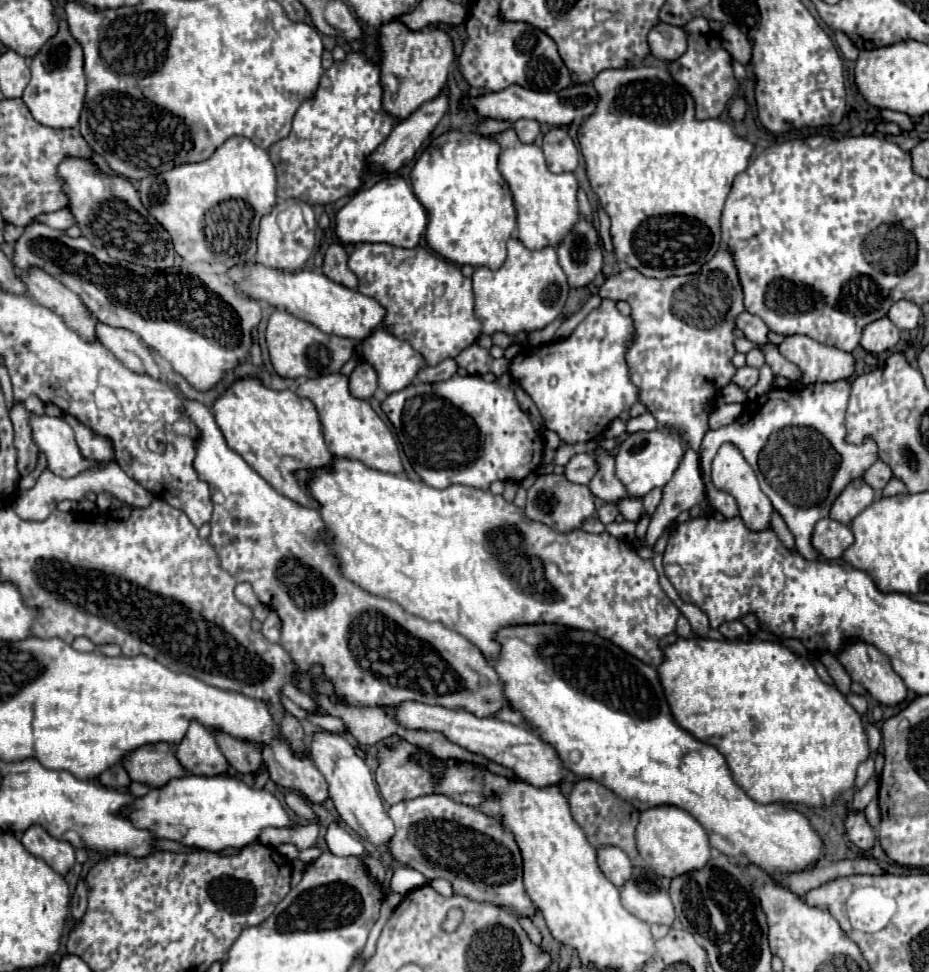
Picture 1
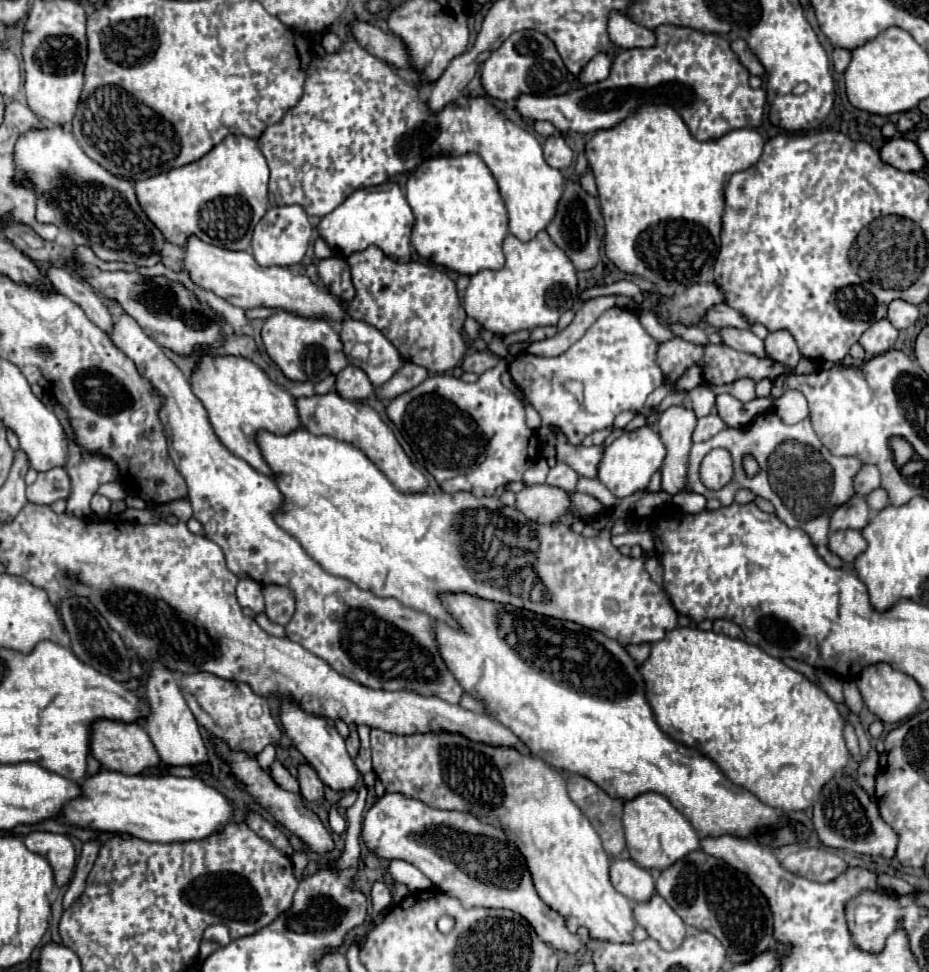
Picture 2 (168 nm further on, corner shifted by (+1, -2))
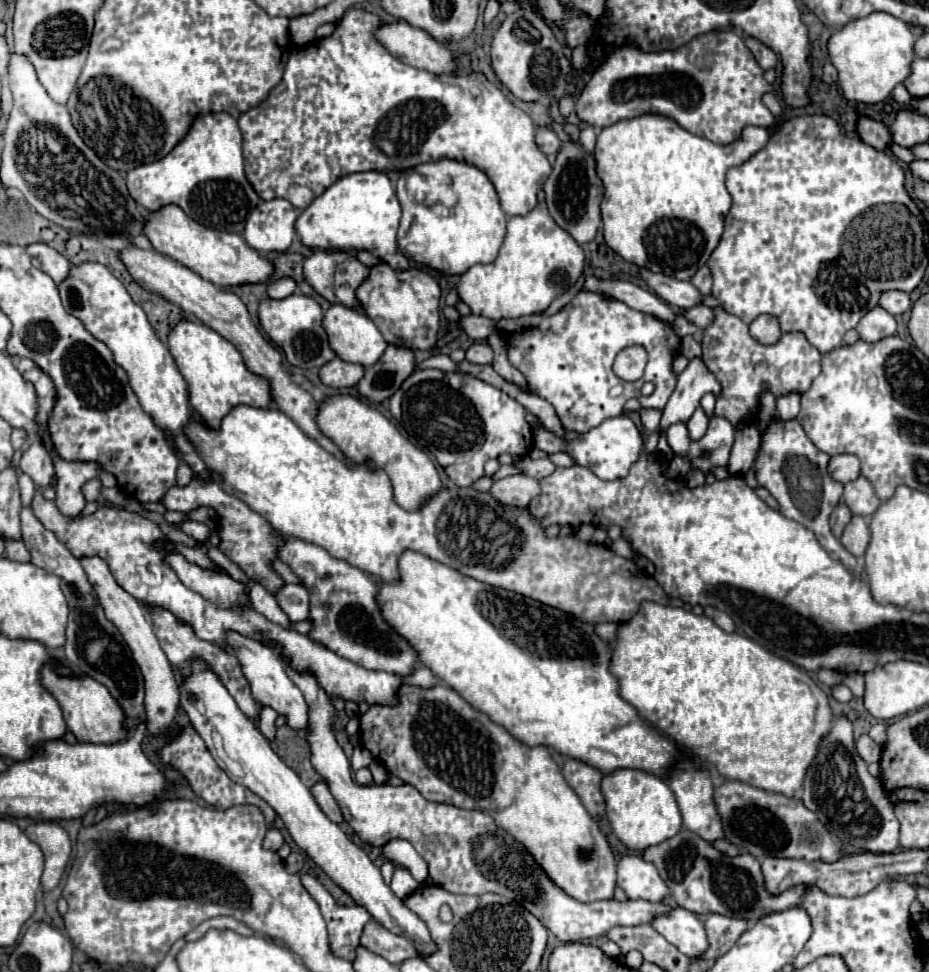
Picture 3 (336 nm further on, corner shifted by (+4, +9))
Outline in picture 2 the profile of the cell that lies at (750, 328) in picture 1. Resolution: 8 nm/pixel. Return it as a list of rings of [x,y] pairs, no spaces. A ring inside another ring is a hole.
[[[719,303],[719,305],[713,305],[707,315],[705,315],[705,321],[713,327],[737,327],[737,329],[747,329],[749,323],[745,321],[745,317],[741,317],[741,313],[737,313],[735,309],[731,309],[729,305],[725,303]]]

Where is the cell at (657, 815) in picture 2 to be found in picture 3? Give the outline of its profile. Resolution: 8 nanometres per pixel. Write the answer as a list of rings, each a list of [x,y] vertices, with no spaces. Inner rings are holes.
[[[616,770],[610,776],[604,776],[602,780],[602,792],[606,798],[606,814],[608,814],[608,822],[614,830],[614,834],[620,838],[620,842],[630,848],[630,850],[646,850],[648,846],[656,846],[672,836],[676,836],[682,830],[682,814],[678,810],[676,798],[672,794],[672,790],[668,788],[668,784],[652,774],[640,772],[640,770]]]

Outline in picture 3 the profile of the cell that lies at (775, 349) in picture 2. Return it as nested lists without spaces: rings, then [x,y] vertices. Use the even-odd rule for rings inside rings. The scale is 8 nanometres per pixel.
[[[768,314],[758,316],[752,324],[750,324],[750,334],[754,340],[758,340],[760,344],[776,344],[780,340],[780,324],[778,318],[772,318]]]

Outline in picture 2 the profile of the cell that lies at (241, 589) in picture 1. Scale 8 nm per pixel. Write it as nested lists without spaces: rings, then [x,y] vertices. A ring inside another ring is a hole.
[[[241,579],[237,585],[237,599],[243,607],[253,609],[253,613],[263,613],[265,601],[261,595],[261,585],[251,579]]]

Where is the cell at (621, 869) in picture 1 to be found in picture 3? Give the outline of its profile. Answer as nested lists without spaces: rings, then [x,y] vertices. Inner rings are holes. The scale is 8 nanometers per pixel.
[[[624,854],[618,860],[618,886],[630,900],[660,902],[670,896],[670,890],[660,878],[656,866],[636,854]]]

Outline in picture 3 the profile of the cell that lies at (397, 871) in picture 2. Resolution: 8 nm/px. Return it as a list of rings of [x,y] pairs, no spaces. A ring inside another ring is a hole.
[[[390,840],[384,848],[382,854],[386,860],[390,860],[396,866],[406,868],[414,880],[424,882],[428,878],[428,864],[426,860],[414,850],[414,846],[406,840]]]

